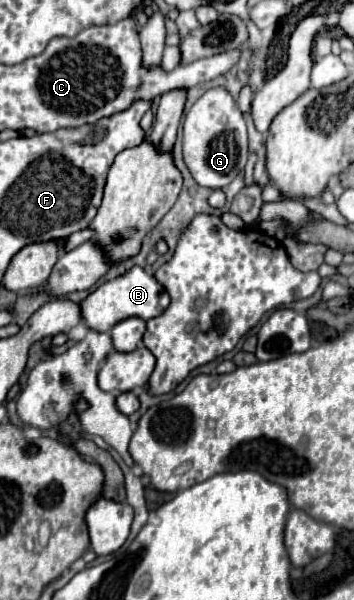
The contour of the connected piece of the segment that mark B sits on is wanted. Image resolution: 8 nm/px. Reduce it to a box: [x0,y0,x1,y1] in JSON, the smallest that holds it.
[81,266,169,332]

